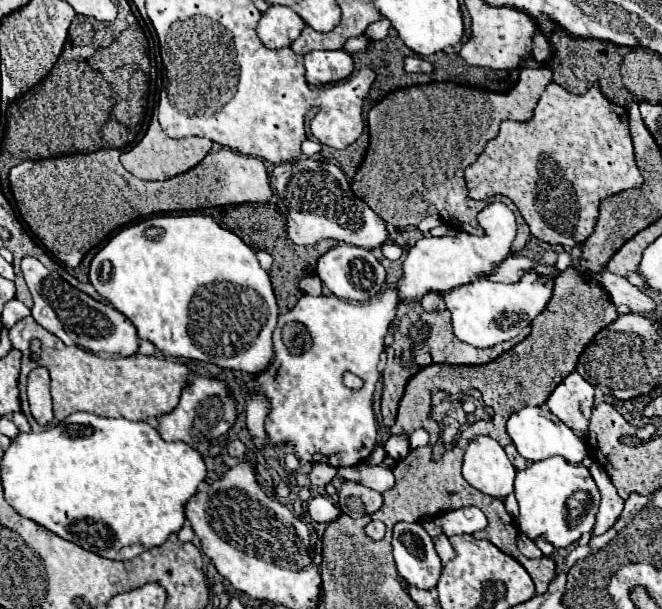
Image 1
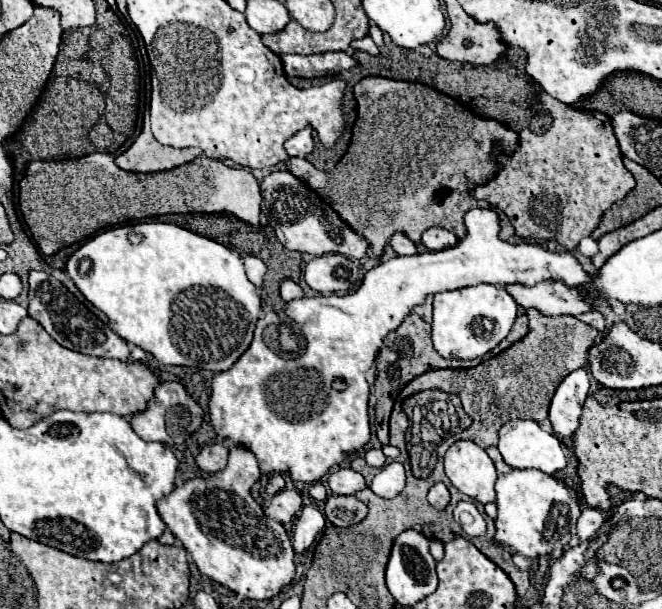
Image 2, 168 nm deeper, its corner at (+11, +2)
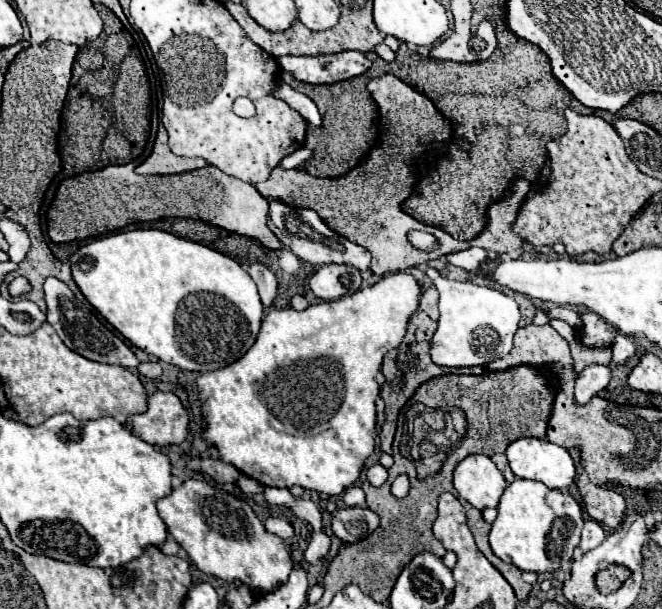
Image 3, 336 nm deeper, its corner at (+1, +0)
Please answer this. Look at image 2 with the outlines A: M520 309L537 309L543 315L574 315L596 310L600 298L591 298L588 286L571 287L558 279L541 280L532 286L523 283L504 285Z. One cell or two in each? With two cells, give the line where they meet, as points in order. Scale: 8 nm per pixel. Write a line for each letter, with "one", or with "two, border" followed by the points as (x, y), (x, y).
A: one

